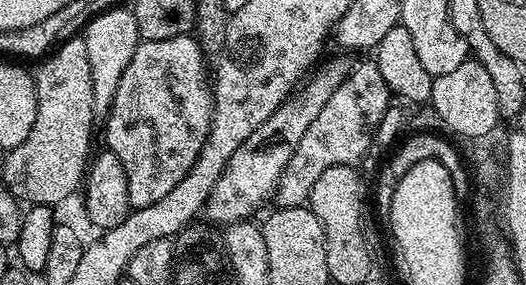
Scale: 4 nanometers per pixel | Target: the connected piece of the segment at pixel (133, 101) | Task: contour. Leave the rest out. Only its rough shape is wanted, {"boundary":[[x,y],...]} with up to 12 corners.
{"boundary":[[193,34],[142,41],[104,120],[131,208],[184,181],[214,117]]}

